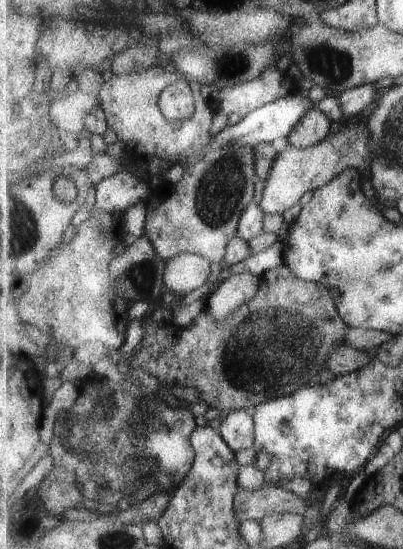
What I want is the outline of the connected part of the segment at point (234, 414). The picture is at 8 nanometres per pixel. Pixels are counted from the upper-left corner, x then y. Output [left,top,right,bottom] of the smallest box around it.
[219,409,256,451]

